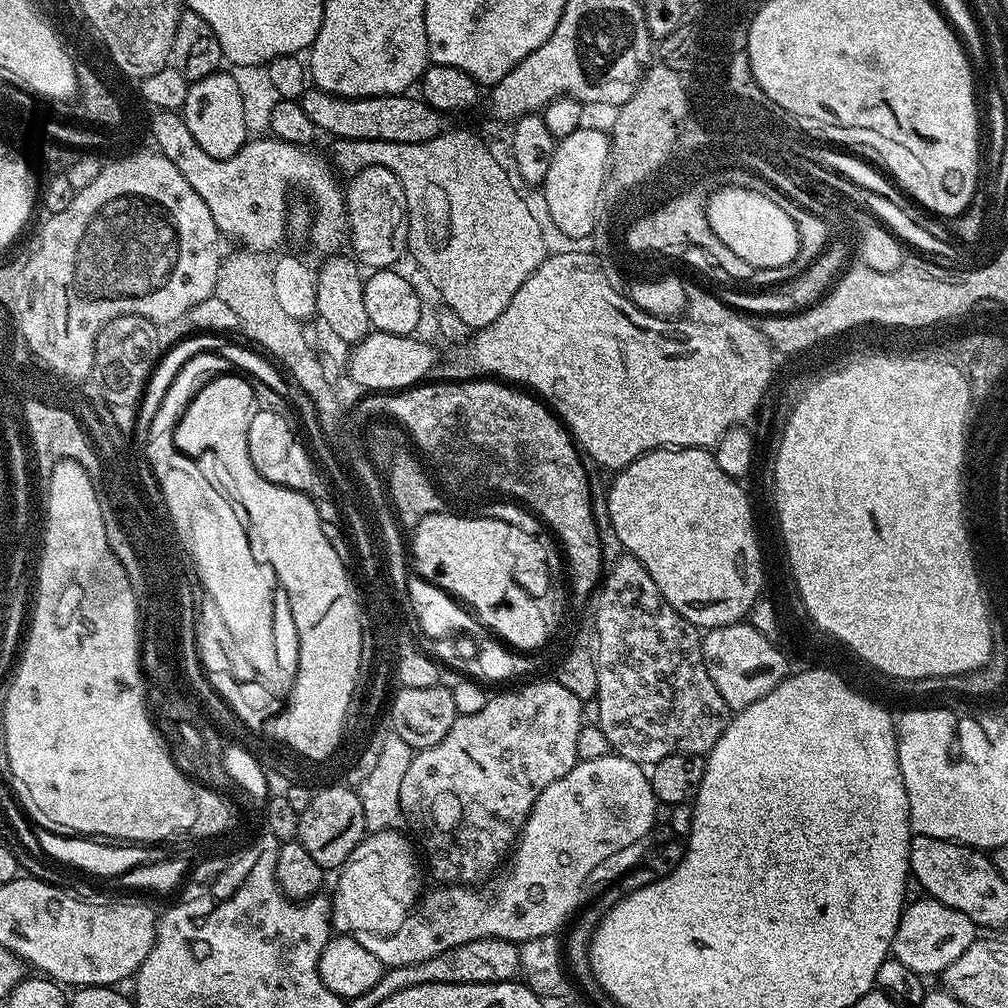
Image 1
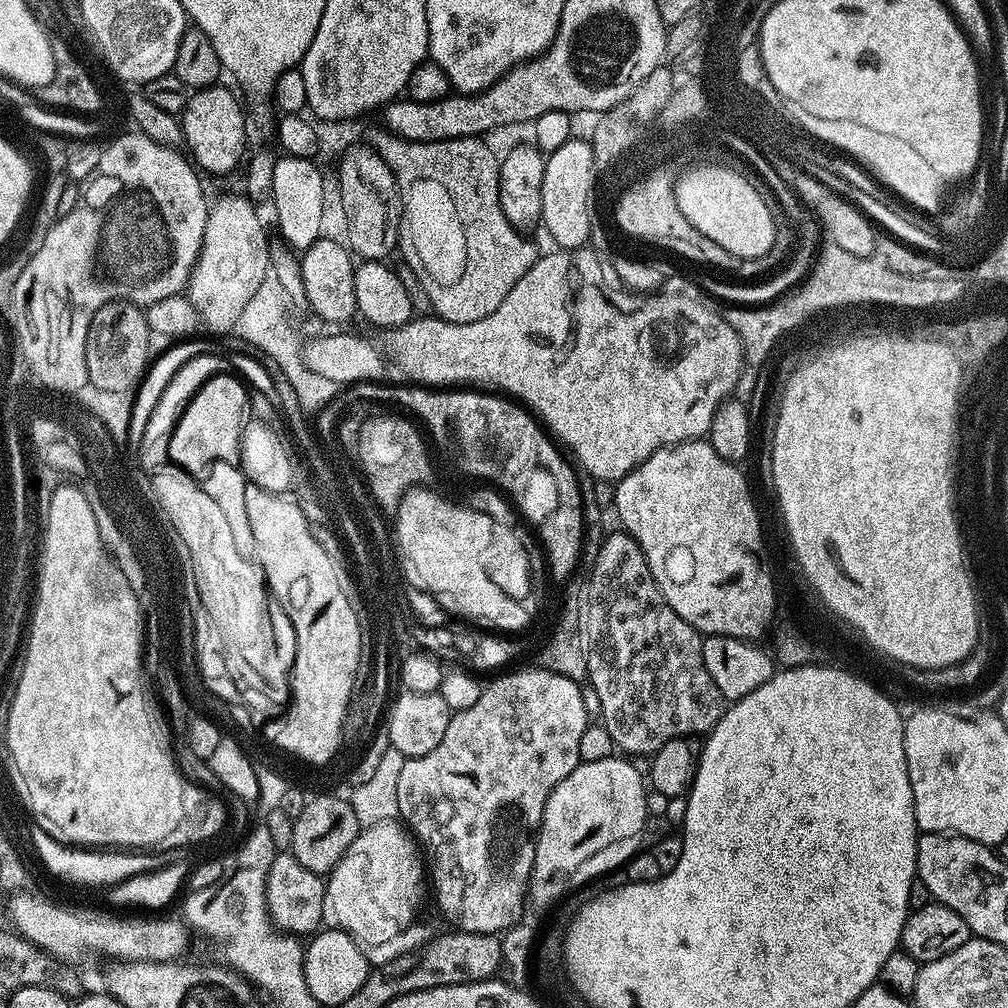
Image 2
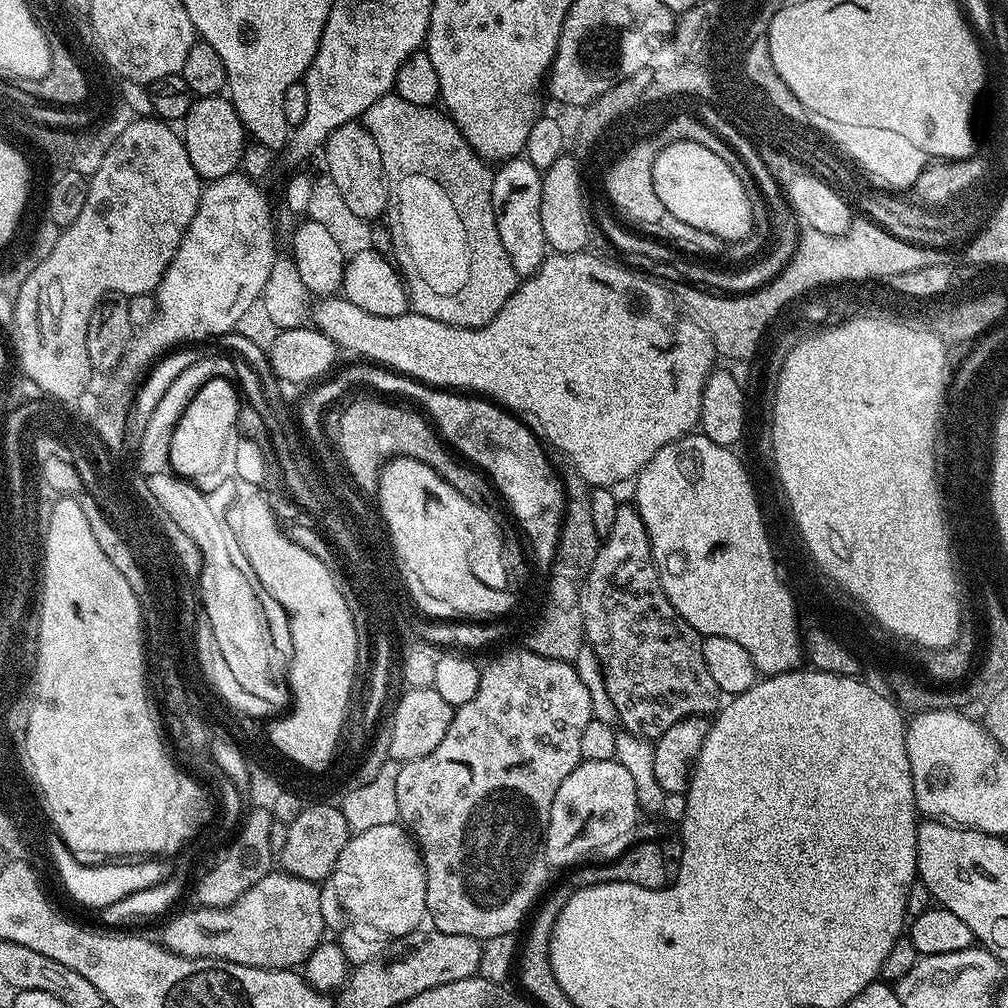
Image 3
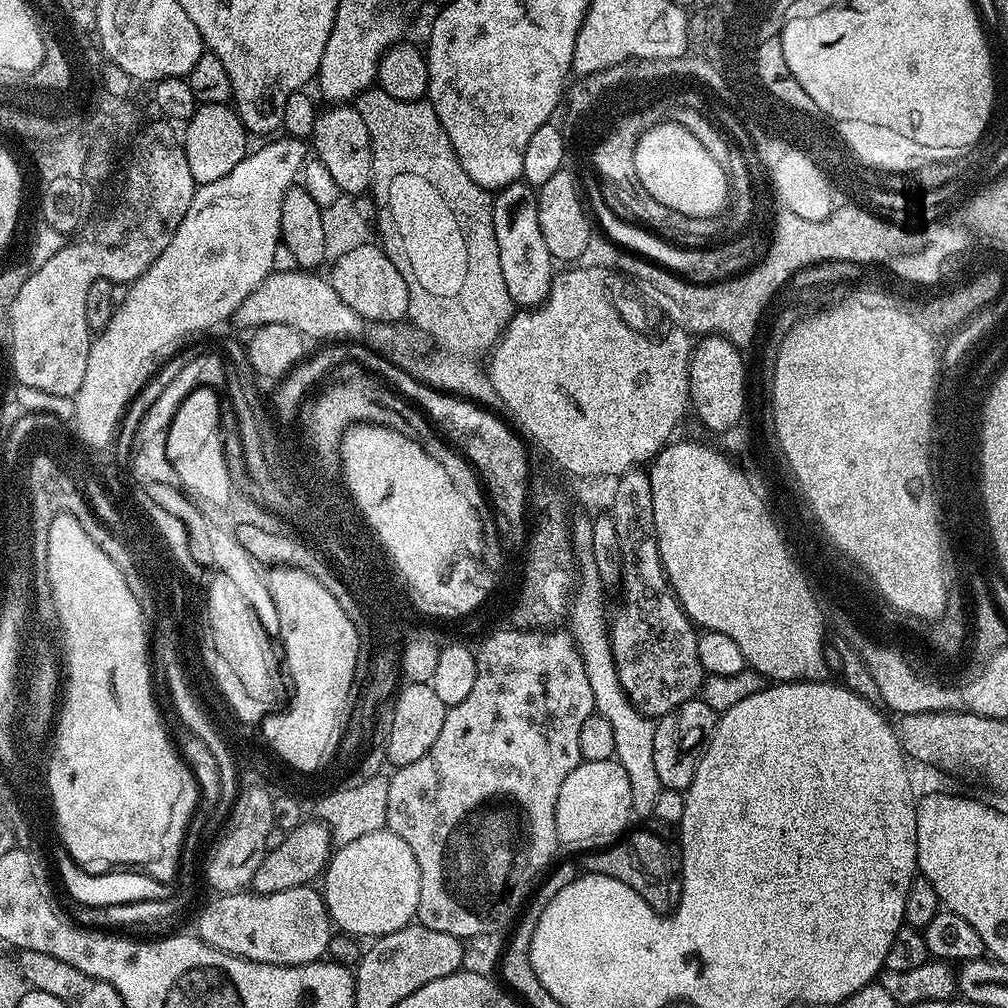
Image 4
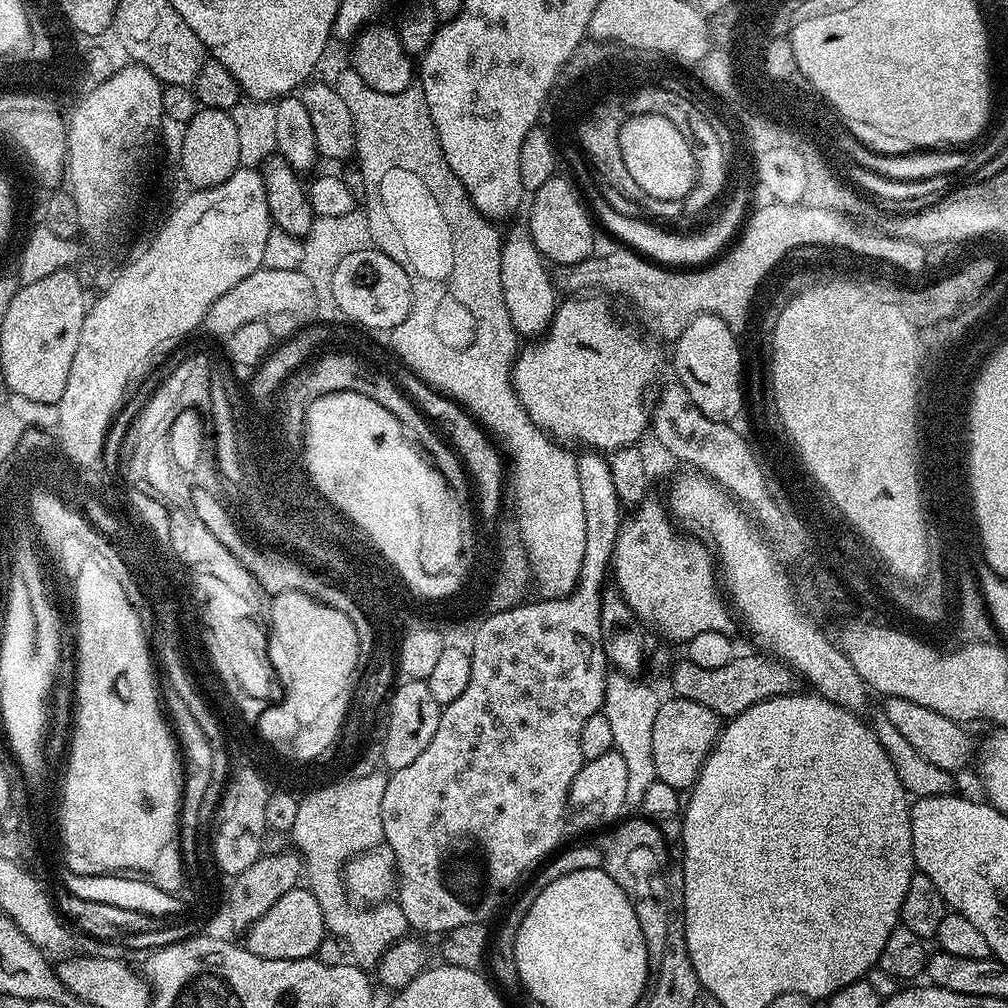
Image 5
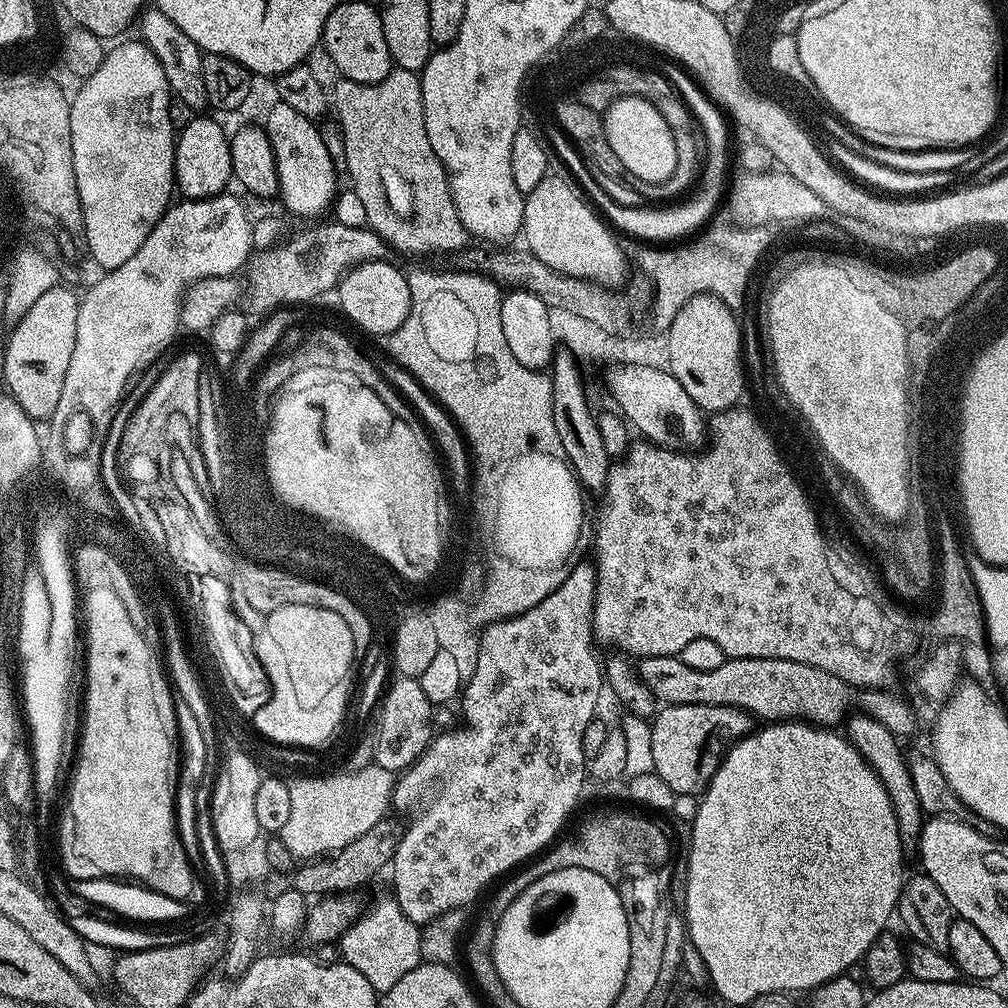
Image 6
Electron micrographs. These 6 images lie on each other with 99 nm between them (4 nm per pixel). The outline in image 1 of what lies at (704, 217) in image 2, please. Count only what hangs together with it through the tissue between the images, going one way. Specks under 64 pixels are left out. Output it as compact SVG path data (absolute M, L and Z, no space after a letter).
M719 187L707 199L706 215L714 234L754 269L786 266L798 254L795 222L765 194L746 188Z

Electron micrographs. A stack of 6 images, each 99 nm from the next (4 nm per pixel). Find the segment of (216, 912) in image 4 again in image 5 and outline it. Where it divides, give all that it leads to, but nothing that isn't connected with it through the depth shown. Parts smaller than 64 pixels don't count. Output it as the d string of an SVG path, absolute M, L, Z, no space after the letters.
M297 886L291 888L286 894L282 894L282 898L278 898L278 902L274 902L274 906L270 906L270 910L262 914L262 918L258 918L251 924L243 937L242 944L250 950L250 954L258 954L258 958L306 960L319 953L316 951L319 950L324 936L326 937L326 929L322 918L322 906L318 906L318 898L314 898L314 894L307 887Z

